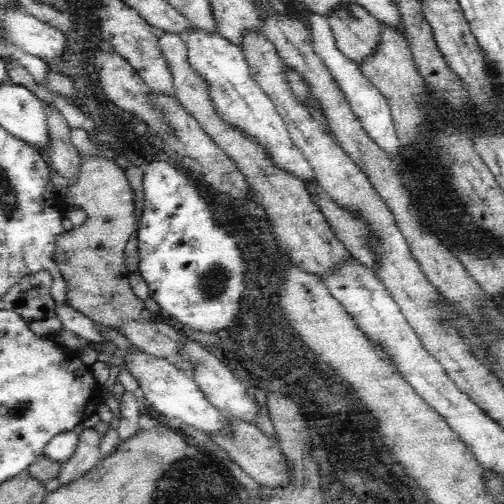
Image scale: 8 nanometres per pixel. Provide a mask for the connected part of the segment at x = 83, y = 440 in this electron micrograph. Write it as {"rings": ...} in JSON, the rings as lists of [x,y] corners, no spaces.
{"rings":[[[81,428],[79,431],[78,448],[72,462],[68,462],[68,466],[61,468],[58,478],[60,487],[70,486],[80,481],[82,476],[92,472],[96,466],[101,462],[99,444],[101,437],[93,429]]]}

